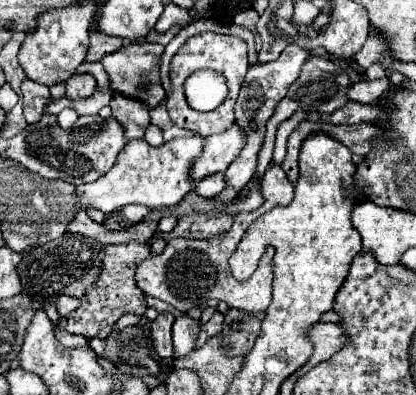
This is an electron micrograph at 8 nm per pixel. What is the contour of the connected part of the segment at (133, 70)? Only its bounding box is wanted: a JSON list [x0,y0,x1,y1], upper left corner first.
[101,42,165,108]

